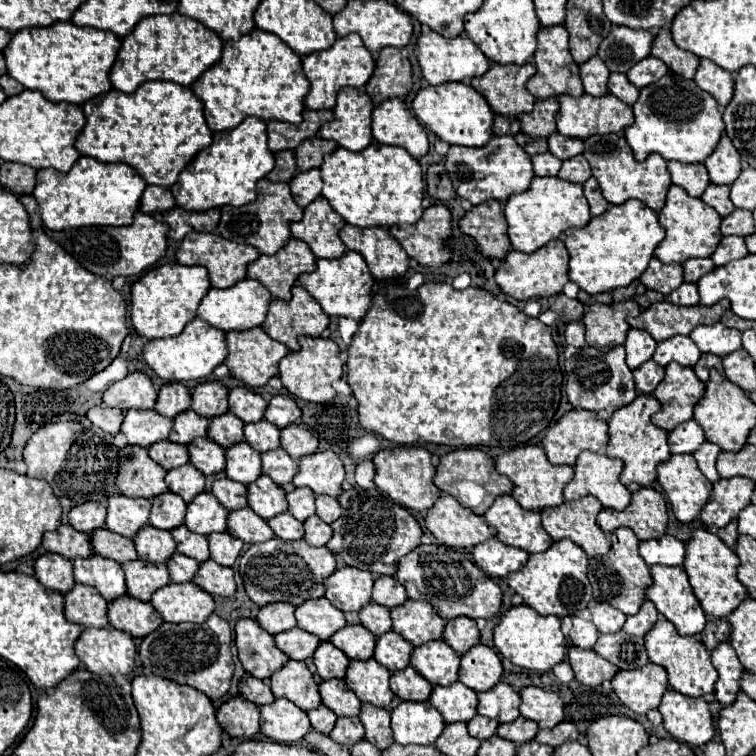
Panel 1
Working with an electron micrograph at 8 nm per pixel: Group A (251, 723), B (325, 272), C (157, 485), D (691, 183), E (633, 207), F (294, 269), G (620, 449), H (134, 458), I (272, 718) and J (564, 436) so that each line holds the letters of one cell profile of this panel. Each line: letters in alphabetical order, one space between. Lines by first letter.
A
B
C H
D
E
F
G
I
J

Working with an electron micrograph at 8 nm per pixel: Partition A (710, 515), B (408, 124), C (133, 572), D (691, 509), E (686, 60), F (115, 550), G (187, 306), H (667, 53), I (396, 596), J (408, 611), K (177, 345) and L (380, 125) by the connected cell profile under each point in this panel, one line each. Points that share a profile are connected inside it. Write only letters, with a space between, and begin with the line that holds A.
A
B L
C
D
E H
F
G
I
J
K

